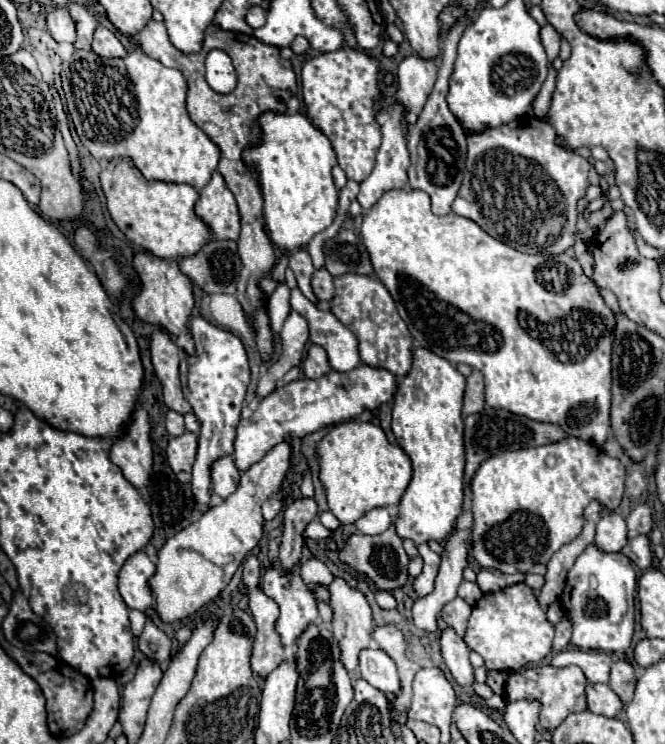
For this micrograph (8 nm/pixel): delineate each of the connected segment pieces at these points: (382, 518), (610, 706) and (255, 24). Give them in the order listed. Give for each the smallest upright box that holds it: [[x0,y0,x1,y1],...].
[[354,507,392,535],[586,683,624,717],[246,5,266,29]]

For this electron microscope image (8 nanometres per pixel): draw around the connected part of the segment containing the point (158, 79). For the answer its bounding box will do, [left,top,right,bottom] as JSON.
[62,51,220,191]

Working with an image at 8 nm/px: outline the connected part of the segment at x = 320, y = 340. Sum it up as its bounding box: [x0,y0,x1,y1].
[290,287,360,371]

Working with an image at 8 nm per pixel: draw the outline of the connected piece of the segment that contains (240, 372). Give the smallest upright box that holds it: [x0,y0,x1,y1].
[184,317,250,505]

